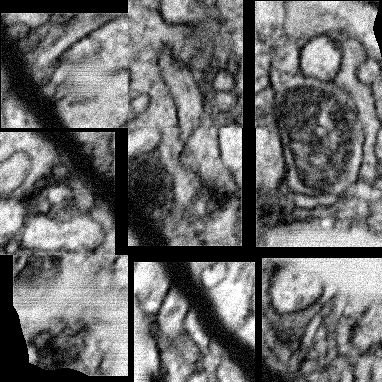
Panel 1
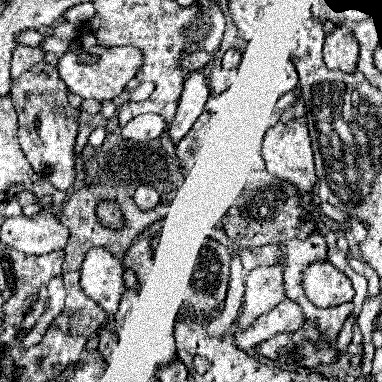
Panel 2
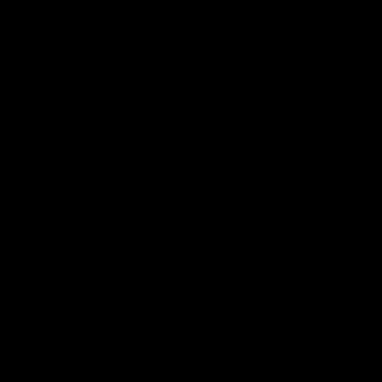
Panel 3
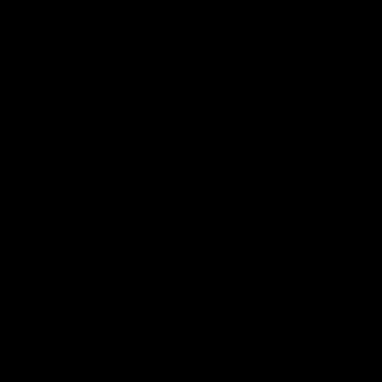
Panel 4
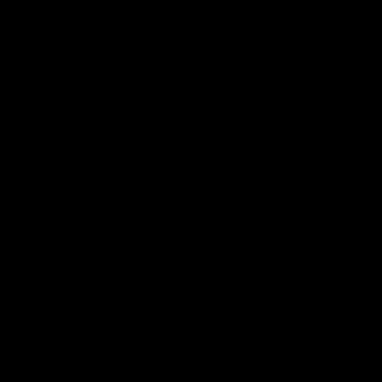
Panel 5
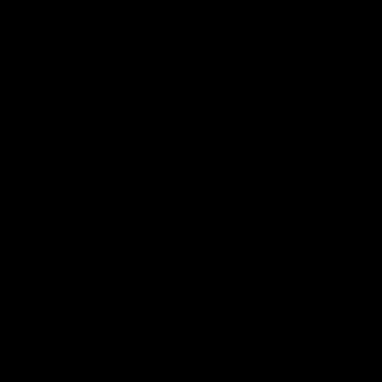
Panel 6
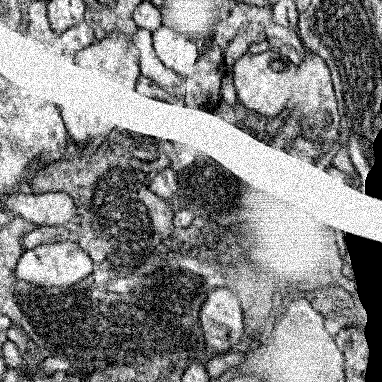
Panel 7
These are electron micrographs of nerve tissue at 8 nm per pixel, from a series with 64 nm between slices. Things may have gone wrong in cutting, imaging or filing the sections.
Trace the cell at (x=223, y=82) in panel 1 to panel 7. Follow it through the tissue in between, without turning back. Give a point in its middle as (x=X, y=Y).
(x=146, y=16)

